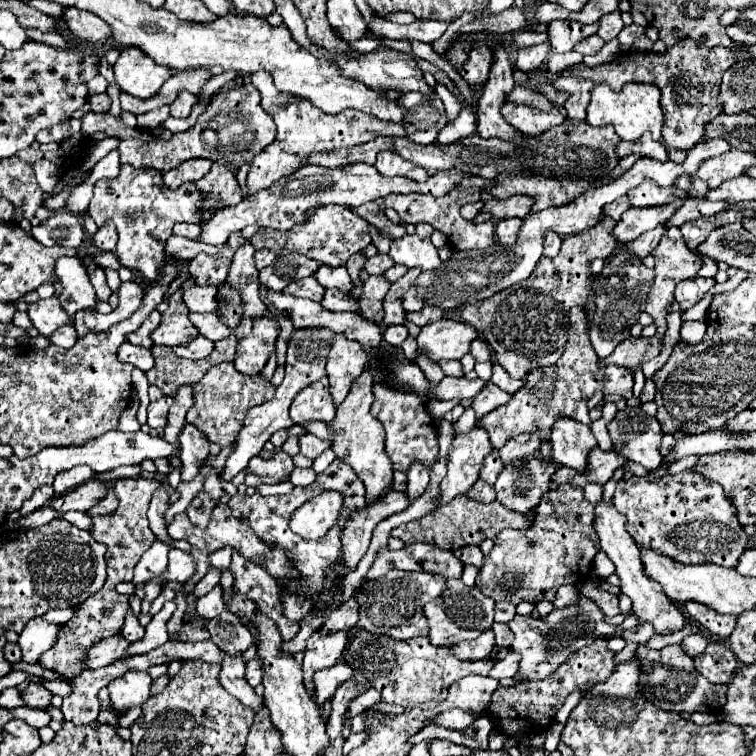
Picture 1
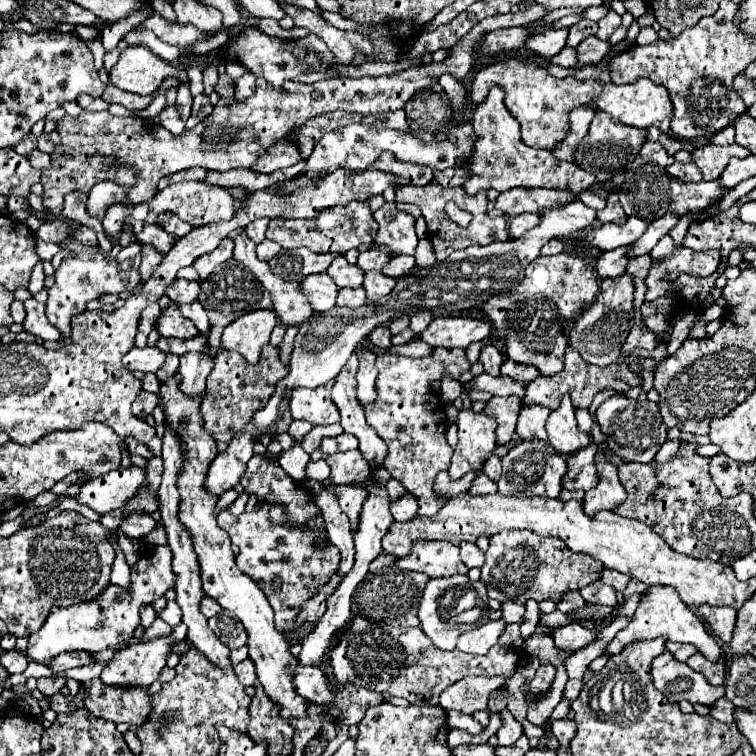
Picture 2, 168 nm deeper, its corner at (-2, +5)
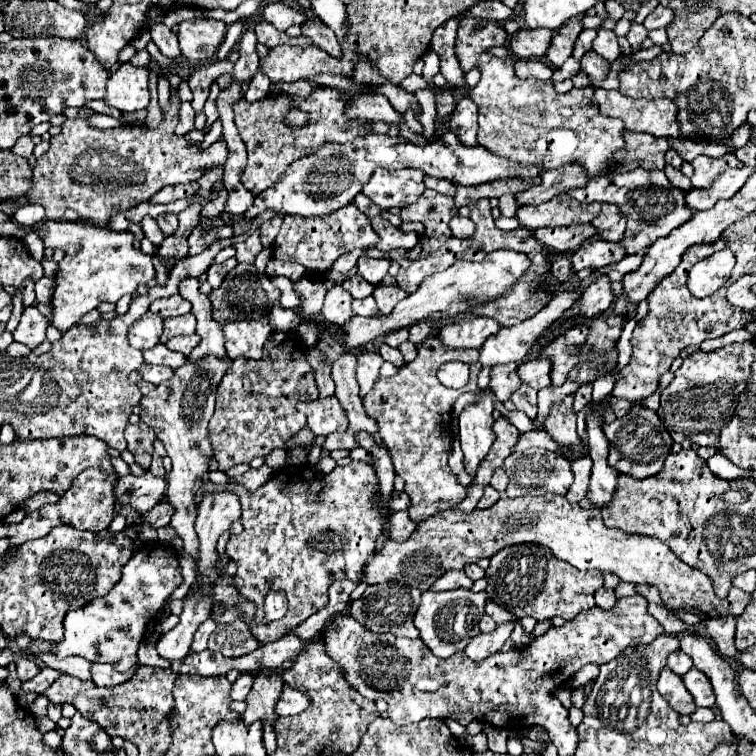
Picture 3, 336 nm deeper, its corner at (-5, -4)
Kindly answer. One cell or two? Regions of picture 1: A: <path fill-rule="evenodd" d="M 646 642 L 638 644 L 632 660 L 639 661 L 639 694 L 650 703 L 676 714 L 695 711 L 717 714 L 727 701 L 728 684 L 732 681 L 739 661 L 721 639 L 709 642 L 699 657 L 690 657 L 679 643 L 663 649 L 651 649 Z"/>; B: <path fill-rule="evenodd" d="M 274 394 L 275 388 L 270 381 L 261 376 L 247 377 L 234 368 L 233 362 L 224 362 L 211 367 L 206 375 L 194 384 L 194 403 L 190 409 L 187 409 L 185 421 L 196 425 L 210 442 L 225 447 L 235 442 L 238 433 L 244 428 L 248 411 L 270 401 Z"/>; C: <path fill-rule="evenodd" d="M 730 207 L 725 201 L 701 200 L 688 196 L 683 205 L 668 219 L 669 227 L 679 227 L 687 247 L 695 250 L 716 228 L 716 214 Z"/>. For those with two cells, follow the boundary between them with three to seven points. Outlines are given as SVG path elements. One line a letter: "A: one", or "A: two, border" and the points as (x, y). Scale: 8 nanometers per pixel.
A: two, border (693, 657), (695, 668), (709, 680), (713, 683), (727, 684)
B: one
C: two, border (715, 215), (687, 220), (680, 227)

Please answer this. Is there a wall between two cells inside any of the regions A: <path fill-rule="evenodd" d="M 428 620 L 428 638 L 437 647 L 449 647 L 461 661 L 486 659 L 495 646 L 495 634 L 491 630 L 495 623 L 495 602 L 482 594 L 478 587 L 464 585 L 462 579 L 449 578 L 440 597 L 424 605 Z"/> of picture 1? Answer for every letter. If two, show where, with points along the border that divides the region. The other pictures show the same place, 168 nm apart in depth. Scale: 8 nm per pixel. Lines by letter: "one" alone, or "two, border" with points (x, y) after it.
A: two, border (490, 629), (487, 628), (473, 639), (459, 640), (449, 647)

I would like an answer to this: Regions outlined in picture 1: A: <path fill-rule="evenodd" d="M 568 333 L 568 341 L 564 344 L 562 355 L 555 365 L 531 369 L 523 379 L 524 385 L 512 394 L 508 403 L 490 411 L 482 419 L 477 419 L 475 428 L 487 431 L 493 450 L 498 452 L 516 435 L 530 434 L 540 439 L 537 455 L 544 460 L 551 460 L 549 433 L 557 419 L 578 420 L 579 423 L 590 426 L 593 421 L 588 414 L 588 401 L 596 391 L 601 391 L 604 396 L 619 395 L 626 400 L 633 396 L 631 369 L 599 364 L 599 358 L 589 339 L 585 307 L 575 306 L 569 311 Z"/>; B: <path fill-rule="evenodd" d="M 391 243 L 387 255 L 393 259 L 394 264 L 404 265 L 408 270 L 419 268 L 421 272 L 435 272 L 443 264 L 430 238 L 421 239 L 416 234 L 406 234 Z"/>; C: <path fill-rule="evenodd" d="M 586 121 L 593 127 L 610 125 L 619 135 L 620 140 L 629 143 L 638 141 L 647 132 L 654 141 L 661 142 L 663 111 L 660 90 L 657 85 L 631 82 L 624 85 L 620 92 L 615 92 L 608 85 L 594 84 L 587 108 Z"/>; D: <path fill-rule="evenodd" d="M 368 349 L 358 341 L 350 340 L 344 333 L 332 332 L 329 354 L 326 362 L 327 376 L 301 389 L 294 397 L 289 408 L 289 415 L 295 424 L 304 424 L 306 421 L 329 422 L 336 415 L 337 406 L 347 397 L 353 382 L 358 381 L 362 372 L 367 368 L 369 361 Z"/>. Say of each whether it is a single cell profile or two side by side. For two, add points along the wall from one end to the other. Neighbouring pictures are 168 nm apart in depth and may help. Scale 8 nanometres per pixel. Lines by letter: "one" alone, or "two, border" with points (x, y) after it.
A: one
B: one
C: one
D: two, border (327, 375), (328, 392), (336, 406)

